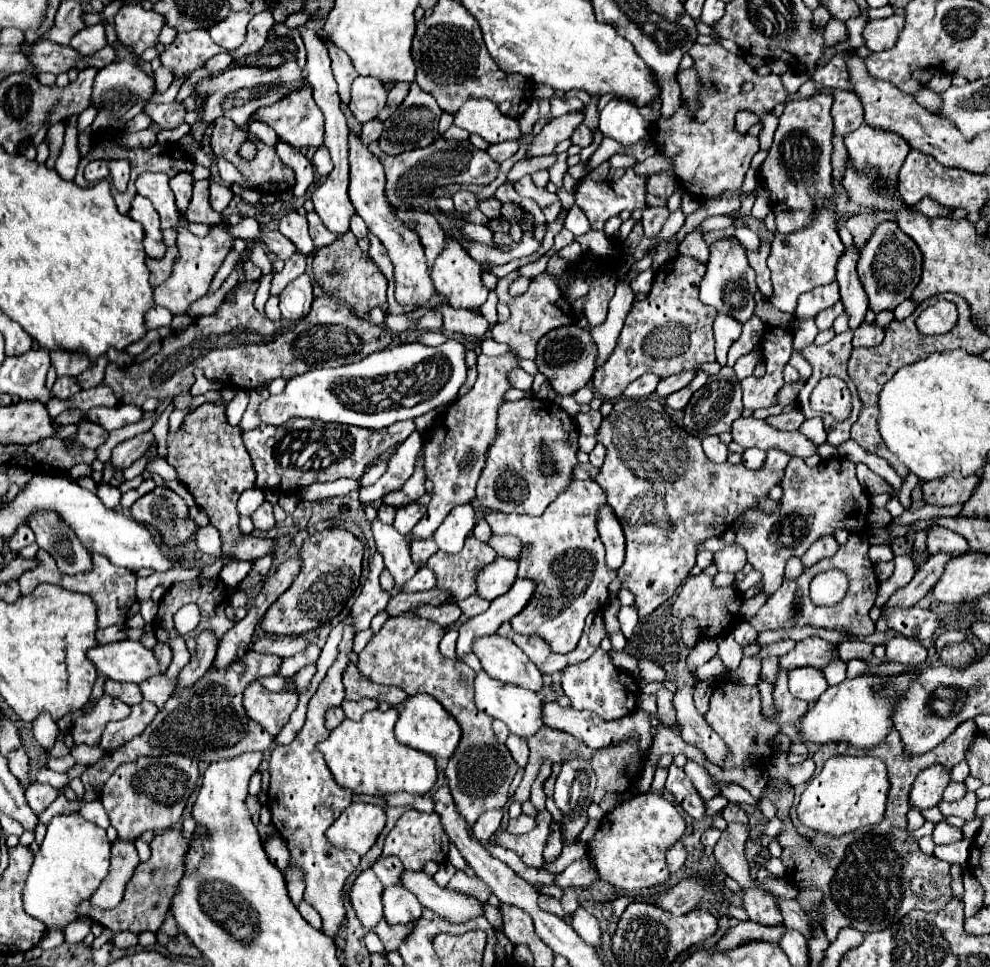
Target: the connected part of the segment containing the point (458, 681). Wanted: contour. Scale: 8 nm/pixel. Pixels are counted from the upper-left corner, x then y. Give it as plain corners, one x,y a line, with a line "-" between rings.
401,614
395,618
389,618
383,628
371,638
371,642
363,648
359,654
357,668
359,672
369,678
371,682
377,684
389,684
405,690
407,694
429,694
435,700
443,704
443,708
455,716
463,730
463,738
457,746
457,752
449,760
445,768
445,778
451,788
451,796
455,800
457,810
465,818
469,826
469,834
475,842
485,846
495,858
511,866
521,878
525,878
529,884
551,884
553,876
551,872
543,868
529,868
525,866
515,852
505,850
501,846
493,846
491,842
481,842
475,838
471,832
479,814
487,810
499,810
509,802
509,786
513,782
513,776
517,772
517,764
513,756
509,754
505,744
499,744
495,740
495,734
491,730
493,718
487,714
481,714
473,702
473,682
475,682
475,672
463,664
461,660
449,660
439,652
439,642
445,634
445,628
437,626
435,622
417,618
415,614

